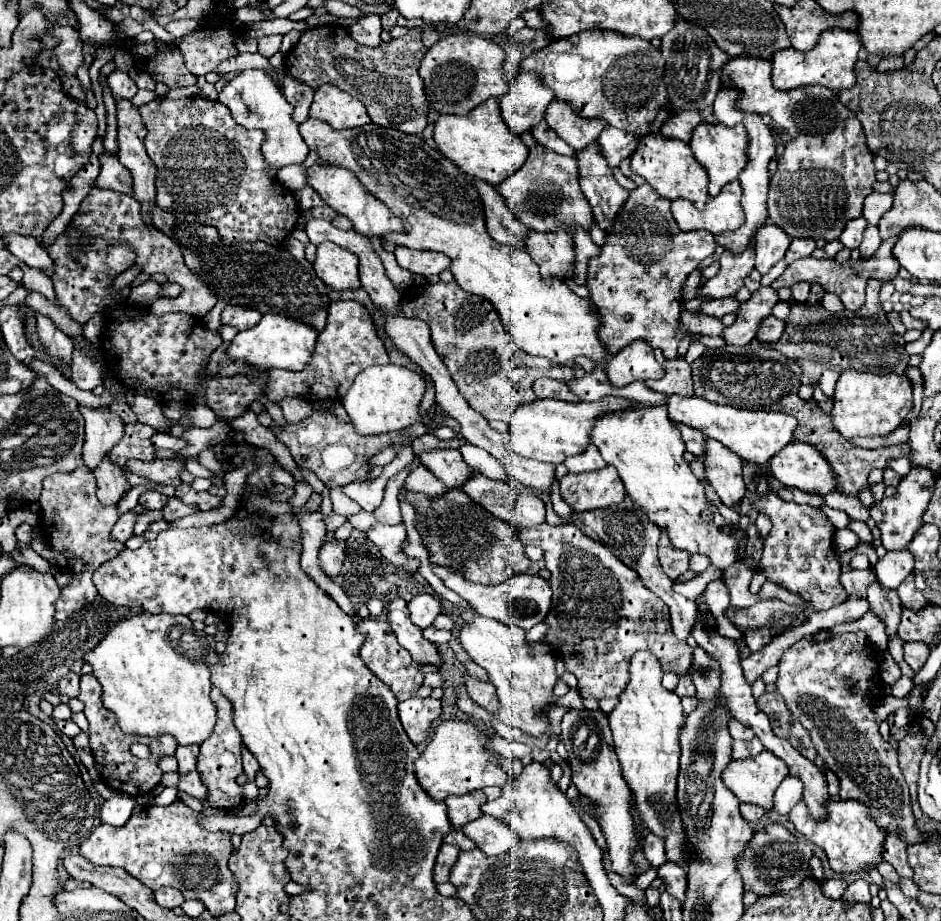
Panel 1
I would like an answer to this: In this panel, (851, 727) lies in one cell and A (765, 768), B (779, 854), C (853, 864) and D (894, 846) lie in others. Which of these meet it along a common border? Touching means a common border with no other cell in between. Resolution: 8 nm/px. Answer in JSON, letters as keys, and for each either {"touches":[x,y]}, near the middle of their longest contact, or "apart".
{"A":"apart","B":"apart","C":{"touches":[868,807]},"D":{"touches":[898,833]}}

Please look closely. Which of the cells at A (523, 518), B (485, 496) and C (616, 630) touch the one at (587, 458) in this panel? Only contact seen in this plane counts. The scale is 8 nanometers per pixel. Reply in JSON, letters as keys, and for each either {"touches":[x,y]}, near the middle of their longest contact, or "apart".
{"A":"apart","B":"apart","C":"apart"}

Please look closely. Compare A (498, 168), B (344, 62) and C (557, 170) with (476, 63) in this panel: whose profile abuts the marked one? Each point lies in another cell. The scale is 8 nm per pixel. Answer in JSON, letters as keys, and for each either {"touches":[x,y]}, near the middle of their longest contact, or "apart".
{"A":{"touches":[471,109]},"B":{"touches":[422,80]},"C":"apart"}

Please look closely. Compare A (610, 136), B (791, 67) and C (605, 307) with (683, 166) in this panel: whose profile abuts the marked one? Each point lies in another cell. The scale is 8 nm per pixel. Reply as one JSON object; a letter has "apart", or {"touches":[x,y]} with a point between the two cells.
{"A":{"touches":[637,146]},"B":"apart","C":{"touches":[656,192]}}

